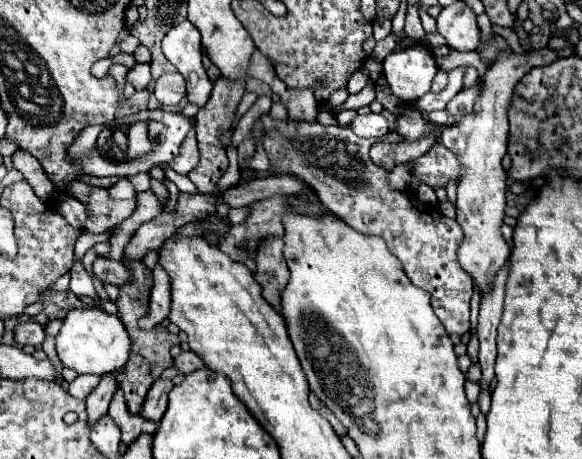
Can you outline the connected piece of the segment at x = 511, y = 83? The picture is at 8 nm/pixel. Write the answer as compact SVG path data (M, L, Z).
M549 49L531 51L525 55L517 55L513 51L499 51L481 77L481 95L477 97L473 111L465 115L461 123L441 133L443 145L449 151L453 149L453 153L457 153L457 159L461 159L463 167L461 179L457 183L457 201L455 201L457 223L463 229L463 241L457 249L457 259L461 269L471 277L473 285L477 285L481 295L485 293L485 287L489 287L489 279L497 275L497 267L501 267L501 263L505 263L505 259L509 259L511 253L509 245L501 237L501 225L505 217L505 181L507 181L507 173L501 167L501 159L507 153L509 141L507 109L519 79L529 69L547 65L555 59L557 55Z

